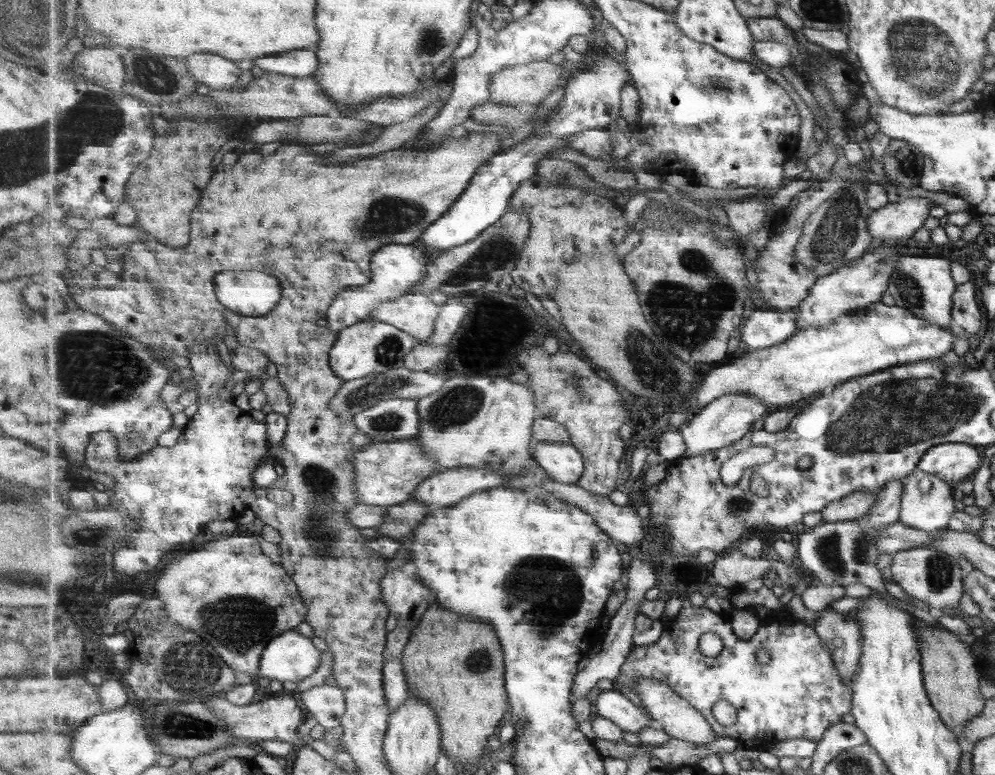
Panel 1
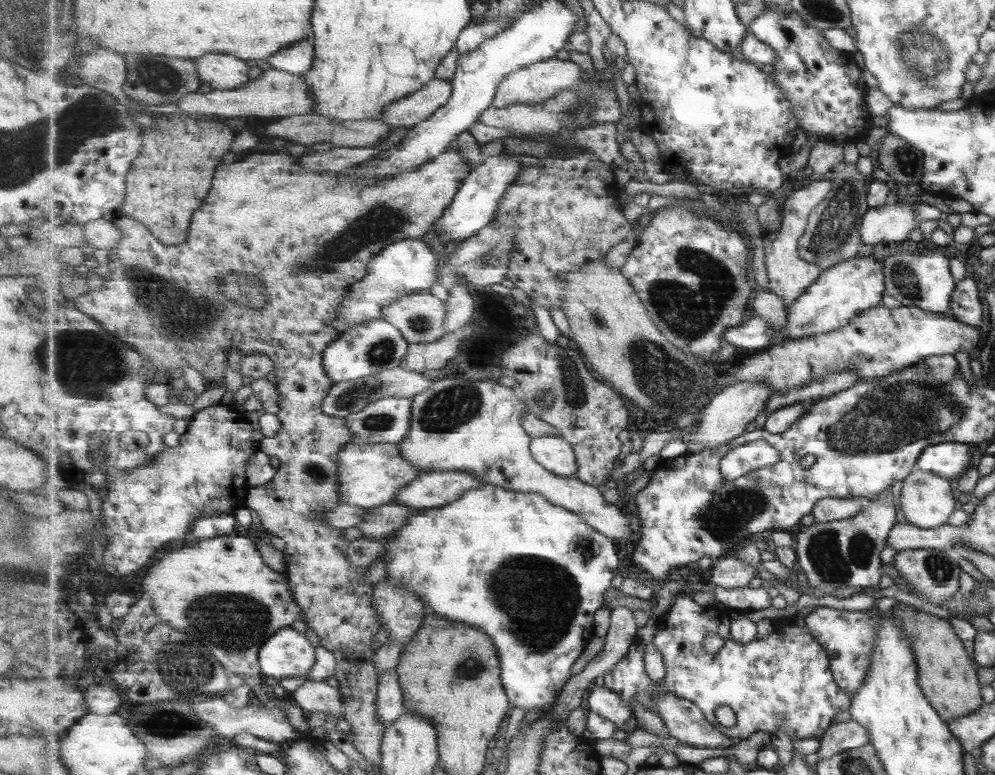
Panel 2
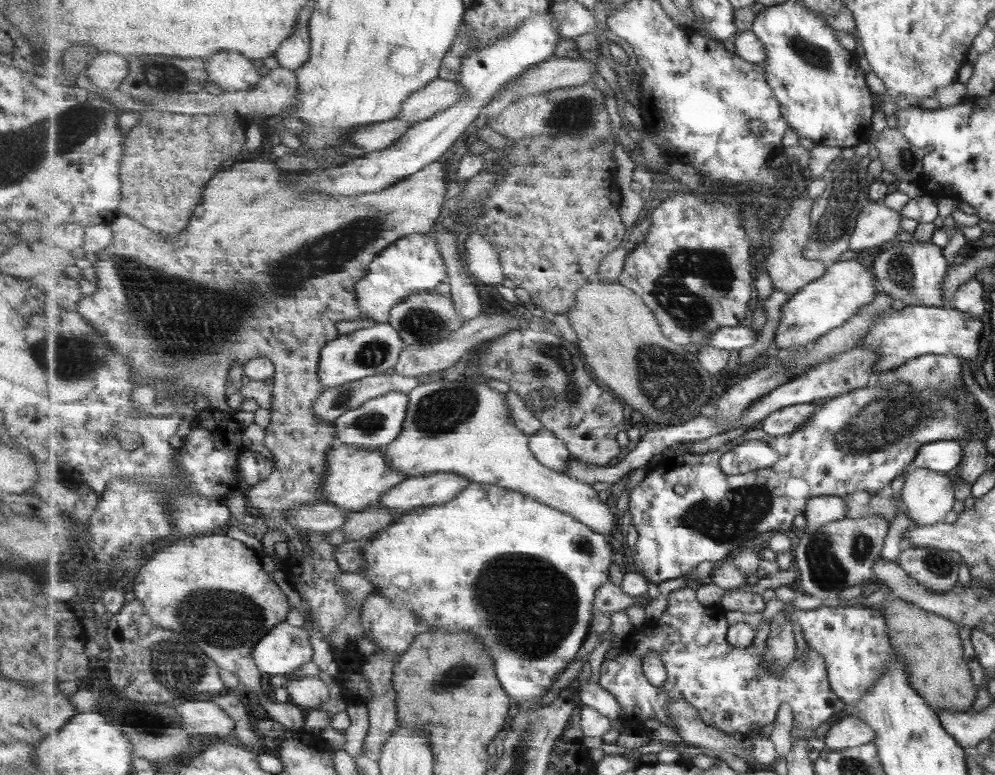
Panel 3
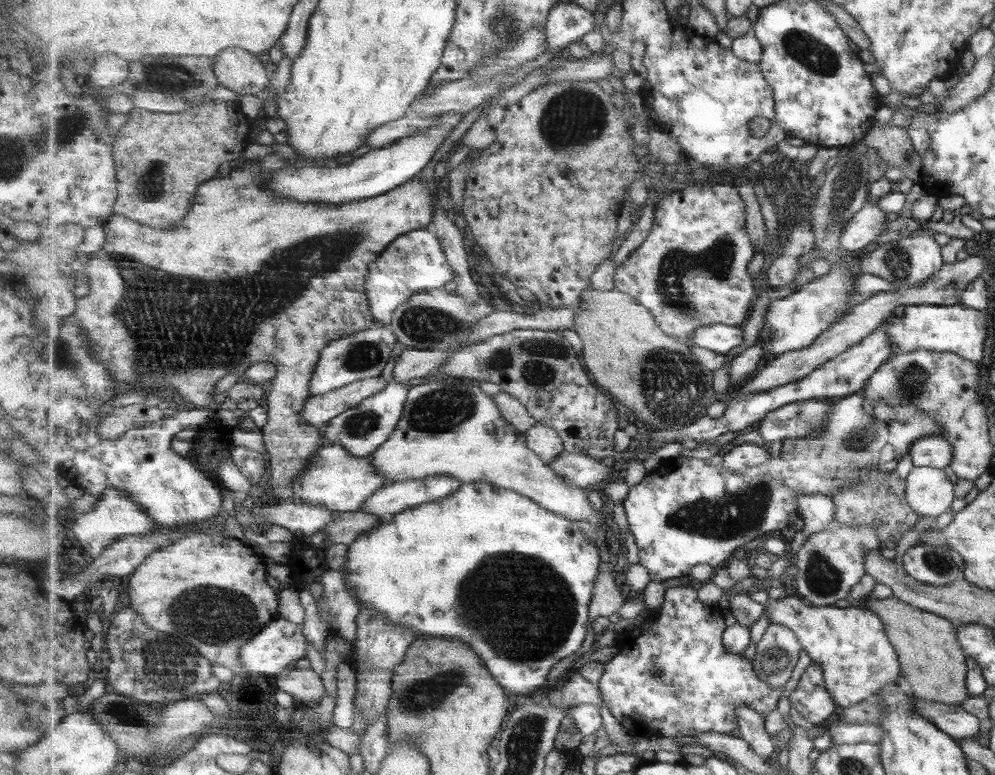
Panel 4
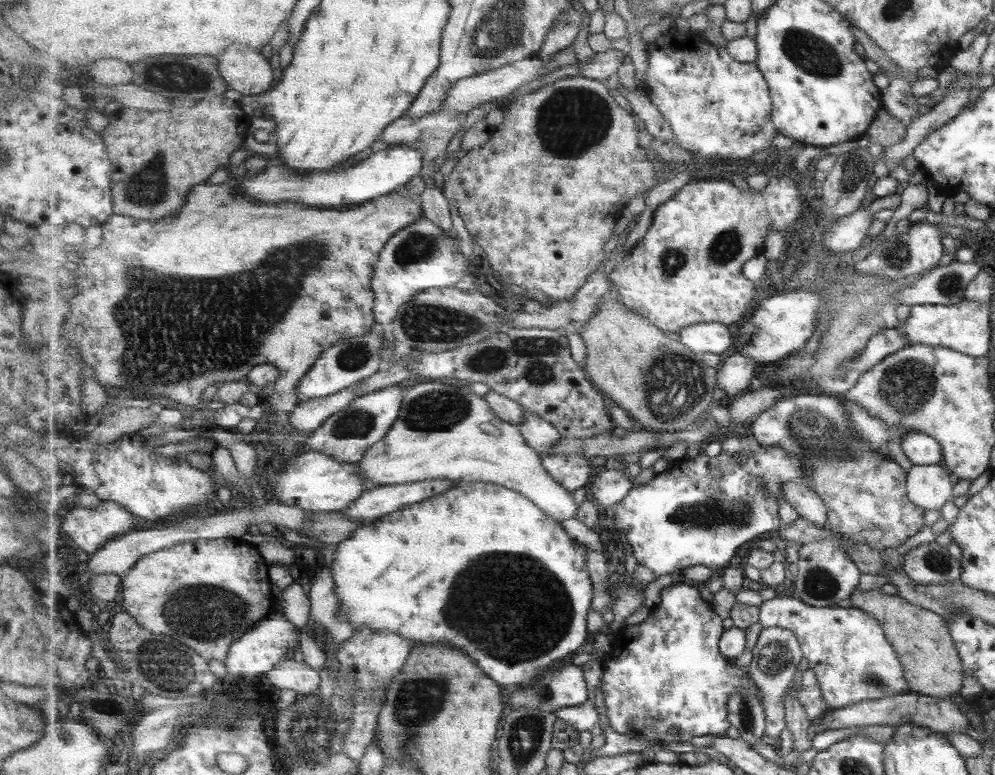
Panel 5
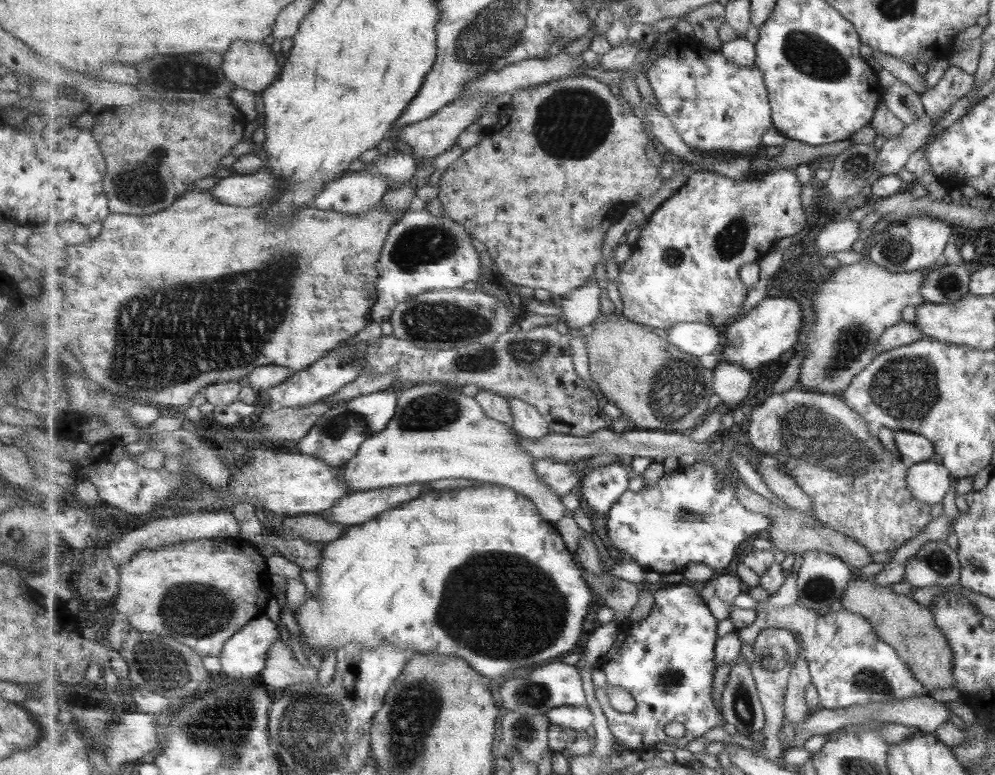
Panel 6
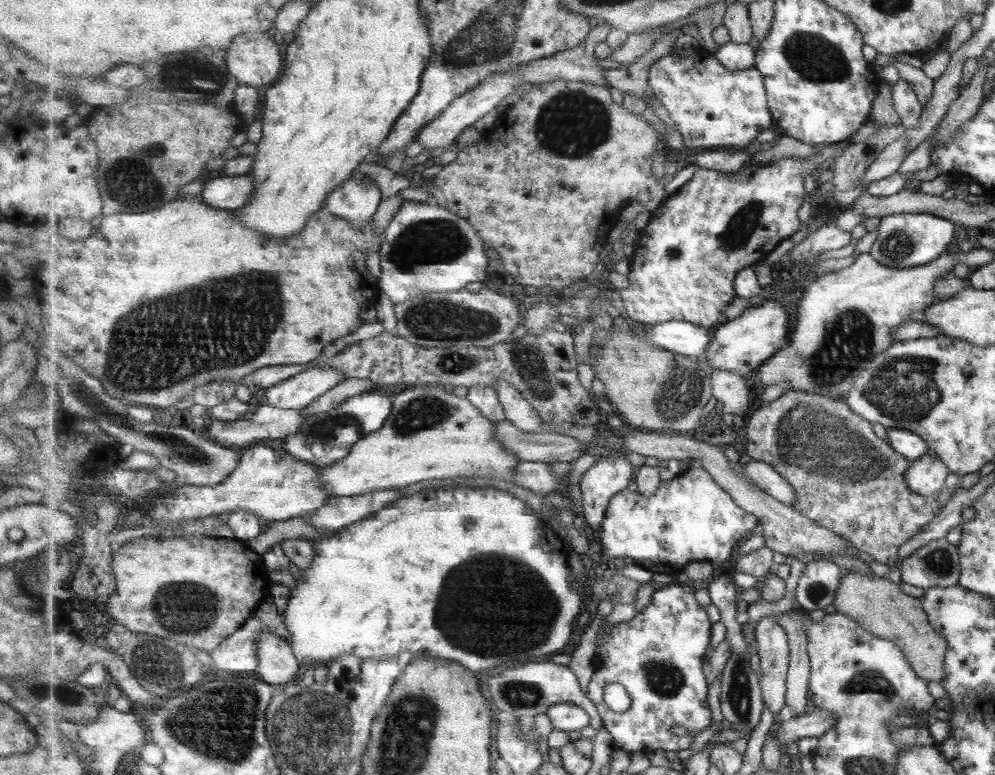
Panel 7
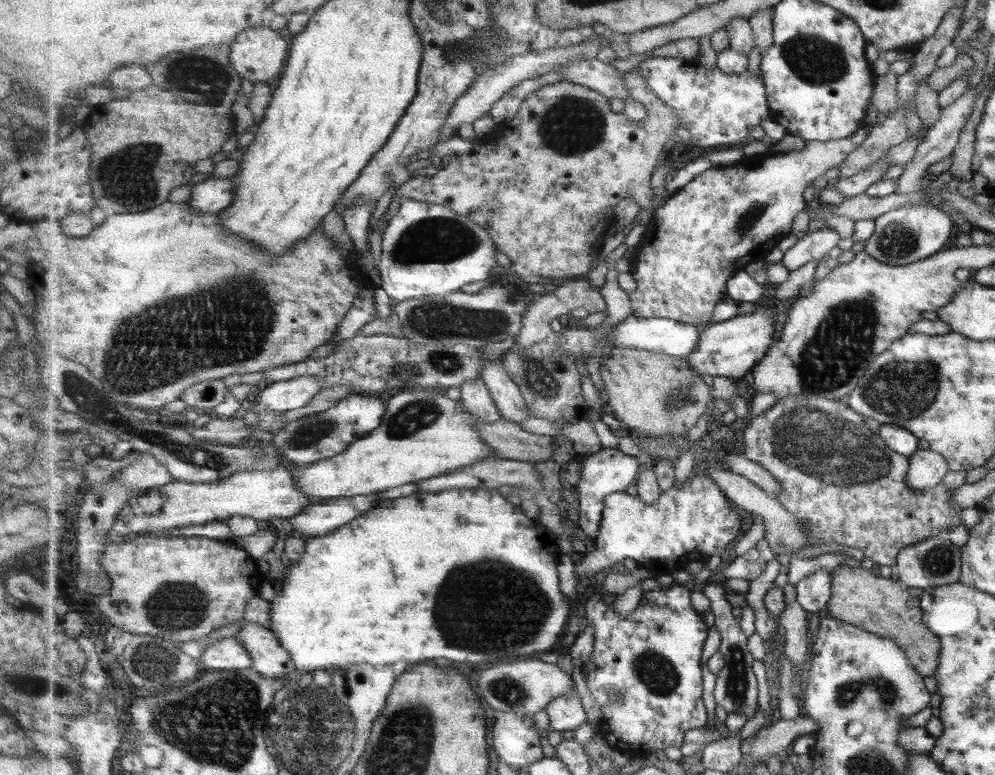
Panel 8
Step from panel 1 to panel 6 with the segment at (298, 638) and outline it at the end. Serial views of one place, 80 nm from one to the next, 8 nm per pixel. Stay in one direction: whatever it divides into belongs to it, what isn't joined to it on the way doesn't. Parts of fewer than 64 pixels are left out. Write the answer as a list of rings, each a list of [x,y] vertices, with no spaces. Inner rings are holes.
[[[265,614],[248,623],[226,643],[219,657],[221,670],[232,678],[253,680],[261,676],[271,645],[285,637],[283,624],[279,626]]]

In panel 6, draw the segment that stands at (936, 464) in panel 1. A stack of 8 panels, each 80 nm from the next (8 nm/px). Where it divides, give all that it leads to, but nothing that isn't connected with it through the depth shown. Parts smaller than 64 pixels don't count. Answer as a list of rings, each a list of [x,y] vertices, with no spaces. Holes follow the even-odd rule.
[[[894,431],[893,442],[898,454],[907,465],[926,461],[934,452],[930,439],[911,431]]]

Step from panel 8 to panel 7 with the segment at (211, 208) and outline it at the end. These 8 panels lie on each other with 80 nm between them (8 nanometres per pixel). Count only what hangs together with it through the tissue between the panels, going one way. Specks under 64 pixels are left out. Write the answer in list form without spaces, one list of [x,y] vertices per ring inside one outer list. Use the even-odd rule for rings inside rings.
[[[247,174],[209,179],[201,195],[209,206],[233,210],[246,205],[253,191],[252,176]]]

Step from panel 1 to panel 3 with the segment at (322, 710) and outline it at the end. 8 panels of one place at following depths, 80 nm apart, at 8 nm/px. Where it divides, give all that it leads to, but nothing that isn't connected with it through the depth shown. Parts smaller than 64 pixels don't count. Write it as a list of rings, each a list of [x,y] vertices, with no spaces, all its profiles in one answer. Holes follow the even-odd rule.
[[[301,675],[298,679],[286,683],[284,687],[289,694],[289,701],[303,711],[317,709],[331,696],[327,684],[318,675]]]

